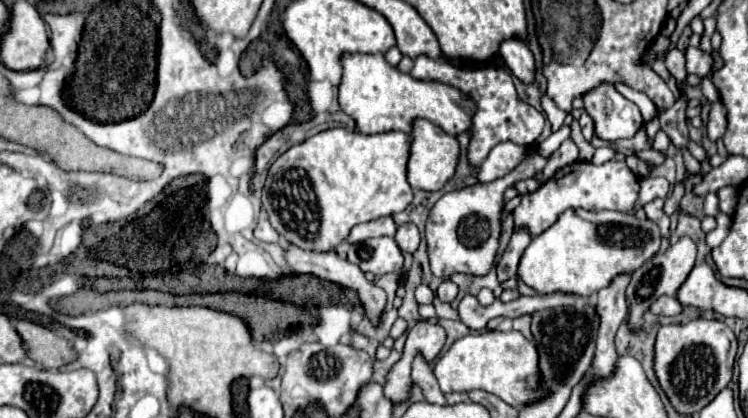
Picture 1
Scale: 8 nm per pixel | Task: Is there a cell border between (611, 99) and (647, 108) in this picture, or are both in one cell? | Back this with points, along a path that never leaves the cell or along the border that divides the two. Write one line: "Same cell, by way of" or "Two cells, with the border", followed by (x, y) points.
Two cells, with the border (612, 84), (627, 100), (634, 102), (638, 106), (644, 123)

